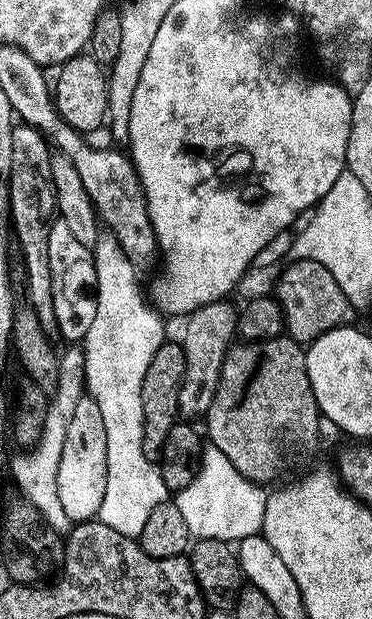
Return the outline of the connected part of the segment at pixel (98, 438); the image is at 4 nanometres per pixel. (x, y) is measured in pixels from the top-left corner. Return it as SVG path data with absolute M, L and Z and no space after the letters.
M85 394L74 405L74 413L66 425L62 457L58 463L58 499L66 509L69 521L95 520L100 513L102 497L106 497L106 425L98 401Z

